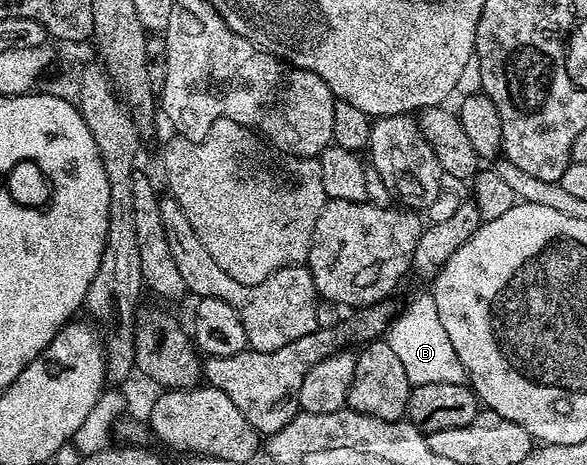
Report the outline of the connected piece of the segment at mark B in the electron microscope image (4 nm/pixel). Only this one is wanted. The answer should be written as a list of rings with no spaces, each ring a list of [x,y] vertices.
[[[430,293],[416,295],[388,324],[386,342],[398,361],[402,361],[402,369],[406,369],[406,377],[413,385],[434,385],[435,383],[462,383],[466,376],[462,361],[454,353],[454,345],[450,345],[450,337],[446,337],[446,329],[442,329],[442,321],[438,317],[438,307],[434,305],[434,297]]]

